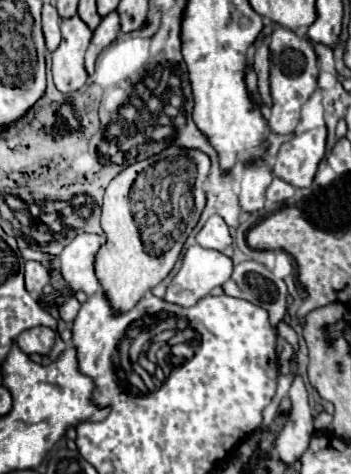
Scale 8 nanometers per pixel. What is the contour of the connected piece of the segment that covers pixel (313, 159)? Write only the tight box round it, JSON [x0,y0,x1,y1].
[273,128,325,188]

